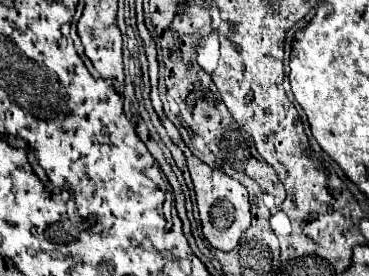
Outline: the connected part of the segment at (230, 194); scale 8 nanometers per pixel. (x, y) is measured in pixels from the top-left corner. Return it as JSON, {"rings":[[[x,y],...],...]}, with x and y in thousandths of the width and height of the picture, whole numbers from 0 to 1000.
{"rings":[[[401,217],[401,232],[407,232],[407,246],[401,246],[401,254],[407,254],[407,370],[412,370],[412,384],[417,384],[423,420],[434,428],[439,457],[450,464],[450,486],[461,493],[461,507],[466,507],[466,514],[499,551],[499,565],[504,565],[509,623],[515,623],[515,638],[520,638],[520,667],[526,667],[526,696],[531,696],[531,739],[537,739],[537,768],[542,768],[547,848],[553,848],[553,862],[558,862],[585,906],[618,913],[618,906],[640,899],[650,855],[678,826],[683,783],[678,783],[672,696],[667,696],[667,681],[661,681],[650,659],[629,652],[623,638],[612,638],[612,630],[596,623],[596,616],[564,609],[553,587],[542,587],[542,580],[509,543],[509,529],[493,514],[488,478],[477,471],[477,457],[472,457],[472,449],[450,428],[450,413],[439,406],[439,362],[434,362],[434,348],[428,348],[428,217],[423,217],[423,225],[407,225],[407,217]]]}

